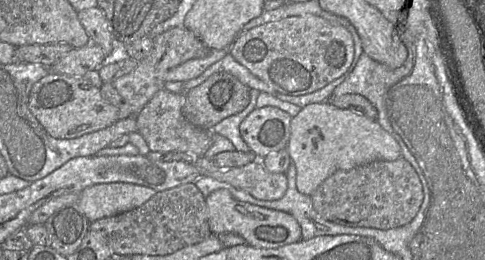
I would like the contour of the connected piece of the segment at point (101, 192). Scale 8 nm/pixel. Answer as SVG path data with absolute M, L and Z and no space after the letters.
M132 183L95 184L79 193L79 206L90 222L133 210L147 202L156 191Z

